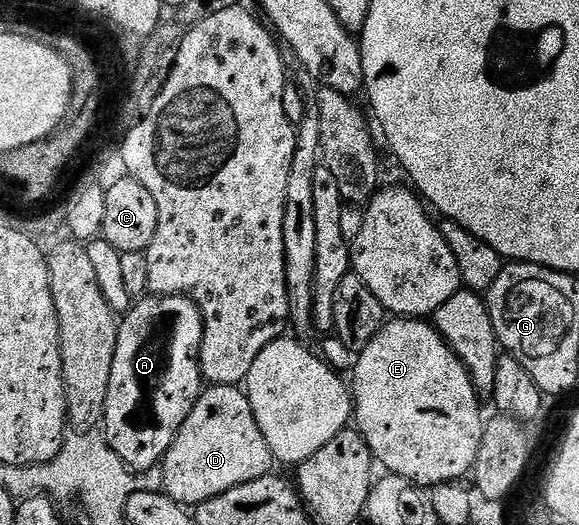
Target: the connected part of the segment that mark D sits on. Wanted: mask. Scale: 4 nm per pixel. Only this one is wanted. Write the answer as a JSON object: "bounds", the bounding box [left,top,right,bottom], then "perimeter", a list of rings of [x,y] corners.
{"bounds":[160,386,272,508],"perimeter":[[[238,386],[203,389],[188,420],[178,429],[160,463],[165,493],[187,508],[197,508],[240,484],[271,473],[272,455],[252,412],[252,404]]]}

